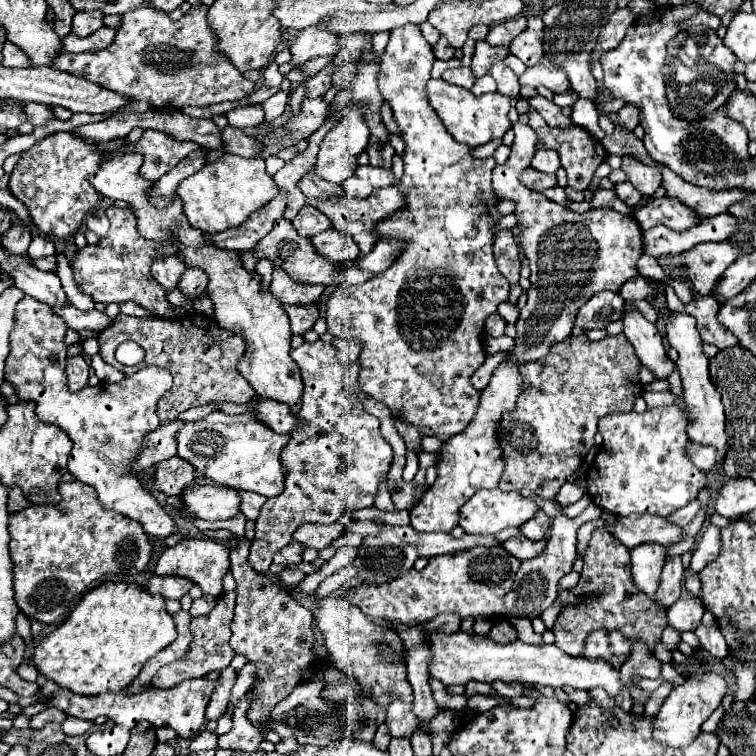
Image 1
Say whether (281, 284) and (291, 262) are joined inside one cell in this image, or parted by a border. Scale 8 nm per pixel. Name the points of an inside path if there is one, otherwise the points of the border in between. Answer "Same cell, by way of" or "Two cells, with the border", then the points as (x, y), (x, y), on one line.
Two cells, with the border (275, 269), (281, 268), (285, 270), (286, 274), (298, 284), (324, 285), (325, 287)

